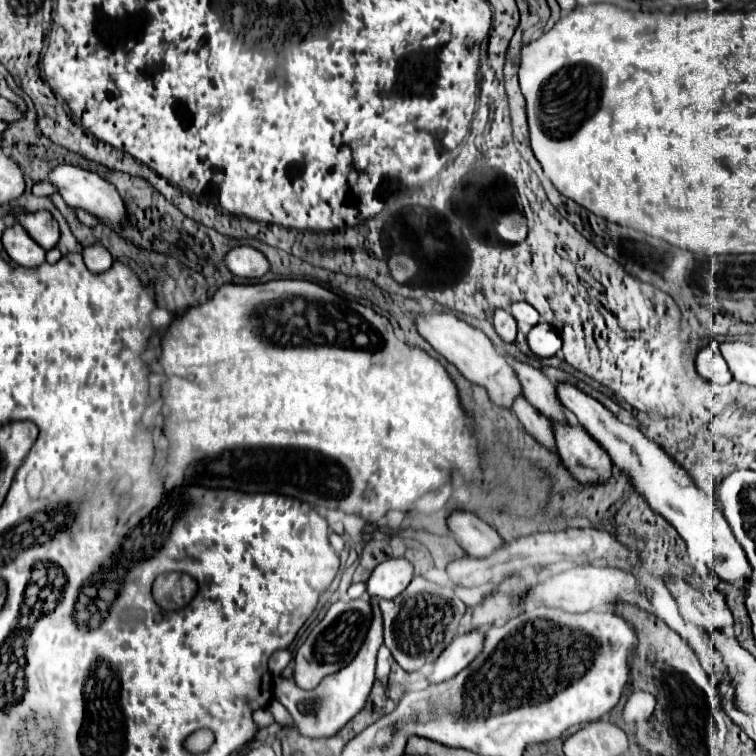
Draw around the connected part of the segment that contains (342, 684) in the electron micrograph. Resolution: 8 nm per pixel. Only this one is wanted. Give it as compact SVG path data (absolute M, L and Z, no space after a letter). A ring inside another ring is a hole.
M372 602L372 610L374 610L374 620L368 630L368 636L366 636L360 652L356 654L356 658L346 668L342 668L336 674L326 676L314 690L302 690L292 680L278 676L278 692L280 692L278 702L286 706L286 710L290 712L290 716L294 720L294 726L298 728L298 732L302 736L308 736L308 738L336 736L336 732L340 732L340 728L344 728L344 724L348 724L348 720L352 720L364 708L364 704L370 696L372 684L374 684L376 654L378 654L378 648L382 646L380 610L374 602Z

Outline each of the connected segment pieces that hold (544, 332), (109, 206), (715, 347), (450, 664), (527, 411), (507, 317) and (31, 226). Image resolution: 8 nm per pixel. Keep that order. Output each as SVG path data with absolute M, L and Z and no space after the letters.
M542 322L542 324L536 324L530 334L528 334L528 346L530 350L536 354L536 356L542 356L542 358L550 358L550 356L556 356L562 348L562 340L560 336L556 334L556 330Z
M60 164L60 166L54 166L50 170L48 182L56 188L56 192L64 198L64 202L72 208L82 208L82 210L98 216L100 220L108 220L110 226L116 226L122 220L126 220L124 202L122 202L120 194L116 192L116 188L90 170L84 170L80 166L72 166L72 164Z
M712 340L704 350L700 350L696 358L696 370L702 378L714 384L728 384L732 380L732 374L720 354L720 344L716 340Z
M468 632L452 640L452 644L432 662L432 670L426 678L428 684L440 684L444 680L450 680L460 670L464 670L472 658L482 650L484 632Z
M522 394L516 396L516 400L512 404L512 412L524 424L524 428L526 428L528 434L532 434L548 450L556 450L554 438L552 438L552 428L550 428L548 418L544 414L540 414L536 408L532 408L532 404L528 404L528 400L522 398Z
M496 310L494 312L494 328L504 342L514 342L516 340L516 320L510 312Z
M42 210L42 212L34 212L34 214L18 214L14 218L18 218L18 222L26 228L26 232L44 250L50 250L56 246L56 242L60 238L60 230L58 230L58 222L52 218L50 212Z

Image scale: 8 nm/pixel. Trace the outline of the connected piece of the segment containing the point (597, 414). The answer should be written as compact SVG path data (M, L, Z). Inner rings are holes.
M558 382L556 394L560 404L564 404L564 408L568 408L578 418L578 422L590 432L590 436L606 448L614 466L630 476L634 488L646 498L646 502L678 530L688 550L700 562L706 562L706 566L716 572L720 580L744 588L744 580L752 576L752 568L744 556L744 550L736 542L730 524L724 520L724 514L718 510L718 506L712 506L706 500L706 494L694 486L690 476L638 428L630 428L614 420L612 414L598 400L578 390L574 384Z

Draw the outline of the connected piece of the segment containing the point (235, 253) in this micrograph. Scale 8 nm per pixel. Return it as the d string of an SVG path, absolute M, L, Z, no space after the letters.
M236 246L224 256L226 268L240 278L260 278L268 272L268 260L250 246Z

